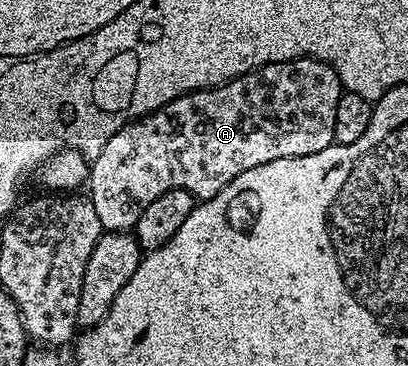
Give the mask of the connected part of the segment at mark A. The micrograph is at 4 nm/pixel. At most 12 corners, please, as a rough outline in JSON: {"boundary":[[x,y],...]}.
{"boundary":[[316,57],[127,122],[89,165],[104,230],[184,189],[325,151],[344,92]]}

